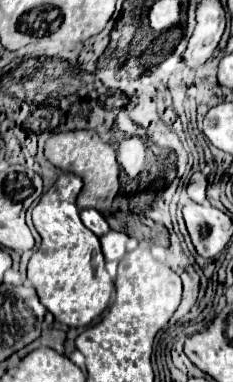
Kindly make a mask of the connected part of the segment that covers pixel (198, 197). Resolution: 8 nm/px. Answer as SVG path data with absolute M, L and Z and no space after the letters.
M201 172L193 174L193 200L197 204L203 204L205 198L205 188L207 188L207 176L203 176Z

